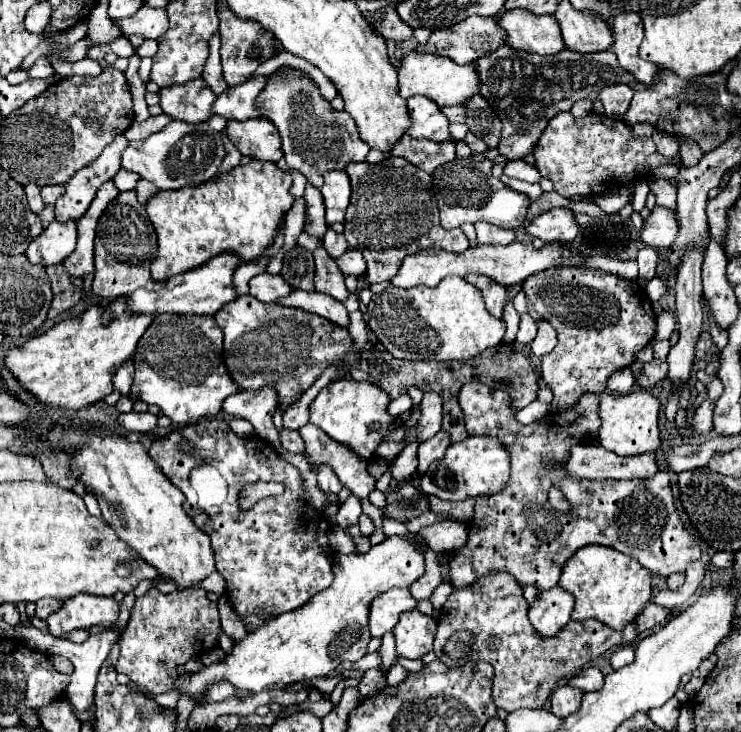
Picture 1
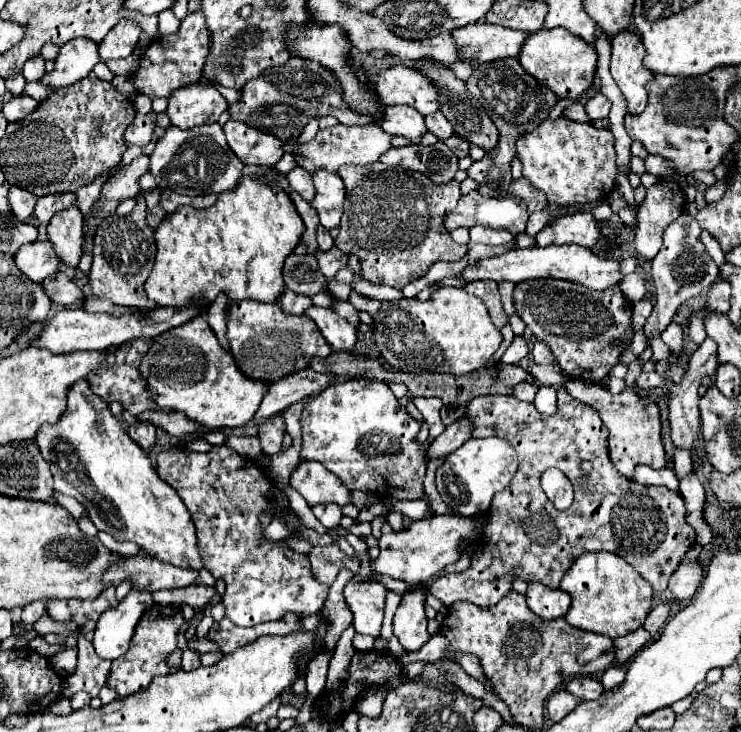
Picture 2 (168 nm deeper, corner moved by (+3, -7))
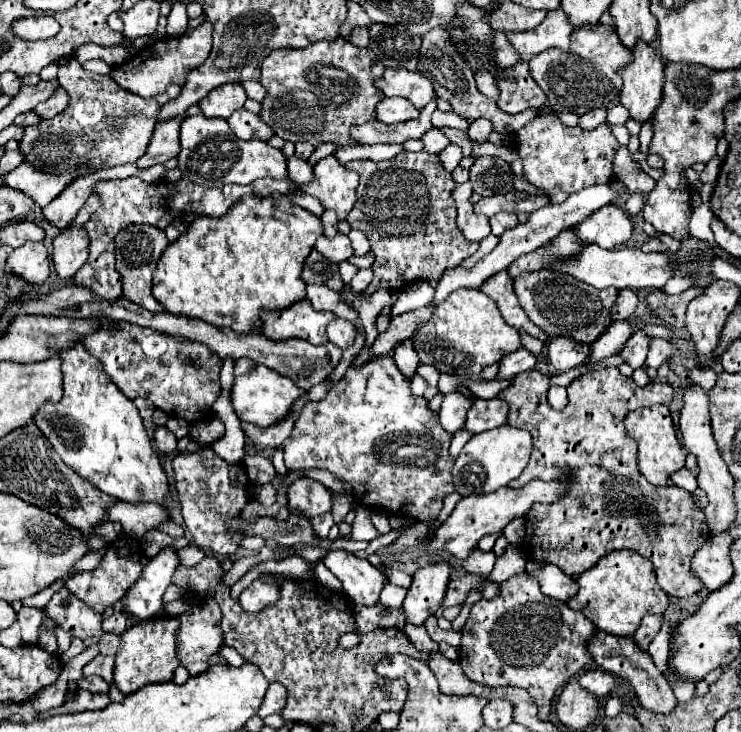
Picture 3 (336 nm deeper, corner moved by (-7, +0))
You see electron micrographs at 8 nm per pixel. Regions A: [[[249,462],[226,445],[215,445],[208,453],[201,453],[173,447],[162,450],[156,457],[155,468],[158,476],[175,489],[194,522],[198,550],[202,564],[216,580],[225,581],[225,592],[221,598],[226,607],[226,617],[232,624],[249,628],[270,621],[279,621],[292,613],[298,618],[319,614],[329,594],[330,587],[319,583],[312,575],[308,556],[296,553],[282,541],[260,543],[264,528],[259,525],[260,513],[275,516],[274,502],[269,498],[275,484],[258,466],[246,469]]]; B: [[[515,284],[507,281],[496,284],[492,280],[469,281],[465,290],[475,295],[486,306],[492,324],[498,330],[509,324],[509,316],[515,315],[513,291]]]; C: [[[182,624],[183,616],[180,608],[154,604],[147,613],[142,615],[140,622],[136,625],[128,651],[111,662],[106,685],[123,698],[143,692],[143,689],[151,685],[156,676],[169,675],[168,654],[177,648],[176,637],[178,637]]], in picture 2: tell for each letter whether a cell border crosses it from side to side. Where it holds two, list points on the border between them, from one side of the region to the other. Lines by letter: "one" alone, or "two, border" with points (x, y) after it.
A: one
B: two, border (497, 284), (500, 302), (509, 315)
C: one

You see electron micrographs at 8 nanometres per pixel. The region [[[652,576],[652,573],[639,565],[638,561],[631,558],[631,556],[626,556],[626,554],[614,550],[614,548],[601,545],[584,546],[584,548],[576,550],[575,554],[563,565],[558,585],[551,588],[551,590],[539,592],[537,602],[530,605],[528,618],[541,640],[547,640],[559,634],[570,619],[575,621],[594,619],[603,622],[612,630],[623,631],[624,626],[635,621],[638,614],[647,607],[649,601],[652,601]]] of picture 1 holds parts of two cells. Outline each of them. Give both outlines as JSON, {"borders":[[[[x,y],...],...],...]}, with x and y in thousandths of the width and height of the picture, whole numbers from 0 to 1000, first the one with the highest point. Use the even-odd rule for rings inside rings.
{"borders":[[[[811,745],[788,746],[760,772],[753,795],[775,818],[771,846],[802,846],[814,850],[826,861],[841,862],[842,855],[857,848],[876,821],[880,821],[880,783],[862,768],[829,749]]],[[[750,799],[744,806],[727,809],[725,822],[715,827],[713,844],[727,872],[738,874],[754,866],[765,854],[773,832],[773,814]]]]}

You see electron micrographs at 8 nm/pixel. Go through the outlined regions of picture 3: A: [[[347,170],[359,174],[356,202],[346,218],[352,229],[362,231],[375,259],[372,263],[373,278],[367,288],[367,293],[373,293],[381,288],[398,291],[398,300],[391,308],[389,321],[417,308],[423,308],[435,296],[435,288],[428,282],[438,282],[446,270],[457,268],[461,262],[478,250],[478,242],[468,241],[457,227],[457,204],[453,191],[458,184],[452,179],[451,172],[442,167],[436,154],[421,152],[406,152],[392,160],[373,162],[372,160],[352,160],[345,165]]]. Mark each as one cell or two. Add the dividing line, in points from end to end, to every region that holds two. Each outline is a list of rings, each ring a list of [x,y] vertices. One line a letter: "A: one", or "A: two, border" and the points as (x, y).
A: two, border (428, 281), (421, 279), (408, 282), (398, 291)

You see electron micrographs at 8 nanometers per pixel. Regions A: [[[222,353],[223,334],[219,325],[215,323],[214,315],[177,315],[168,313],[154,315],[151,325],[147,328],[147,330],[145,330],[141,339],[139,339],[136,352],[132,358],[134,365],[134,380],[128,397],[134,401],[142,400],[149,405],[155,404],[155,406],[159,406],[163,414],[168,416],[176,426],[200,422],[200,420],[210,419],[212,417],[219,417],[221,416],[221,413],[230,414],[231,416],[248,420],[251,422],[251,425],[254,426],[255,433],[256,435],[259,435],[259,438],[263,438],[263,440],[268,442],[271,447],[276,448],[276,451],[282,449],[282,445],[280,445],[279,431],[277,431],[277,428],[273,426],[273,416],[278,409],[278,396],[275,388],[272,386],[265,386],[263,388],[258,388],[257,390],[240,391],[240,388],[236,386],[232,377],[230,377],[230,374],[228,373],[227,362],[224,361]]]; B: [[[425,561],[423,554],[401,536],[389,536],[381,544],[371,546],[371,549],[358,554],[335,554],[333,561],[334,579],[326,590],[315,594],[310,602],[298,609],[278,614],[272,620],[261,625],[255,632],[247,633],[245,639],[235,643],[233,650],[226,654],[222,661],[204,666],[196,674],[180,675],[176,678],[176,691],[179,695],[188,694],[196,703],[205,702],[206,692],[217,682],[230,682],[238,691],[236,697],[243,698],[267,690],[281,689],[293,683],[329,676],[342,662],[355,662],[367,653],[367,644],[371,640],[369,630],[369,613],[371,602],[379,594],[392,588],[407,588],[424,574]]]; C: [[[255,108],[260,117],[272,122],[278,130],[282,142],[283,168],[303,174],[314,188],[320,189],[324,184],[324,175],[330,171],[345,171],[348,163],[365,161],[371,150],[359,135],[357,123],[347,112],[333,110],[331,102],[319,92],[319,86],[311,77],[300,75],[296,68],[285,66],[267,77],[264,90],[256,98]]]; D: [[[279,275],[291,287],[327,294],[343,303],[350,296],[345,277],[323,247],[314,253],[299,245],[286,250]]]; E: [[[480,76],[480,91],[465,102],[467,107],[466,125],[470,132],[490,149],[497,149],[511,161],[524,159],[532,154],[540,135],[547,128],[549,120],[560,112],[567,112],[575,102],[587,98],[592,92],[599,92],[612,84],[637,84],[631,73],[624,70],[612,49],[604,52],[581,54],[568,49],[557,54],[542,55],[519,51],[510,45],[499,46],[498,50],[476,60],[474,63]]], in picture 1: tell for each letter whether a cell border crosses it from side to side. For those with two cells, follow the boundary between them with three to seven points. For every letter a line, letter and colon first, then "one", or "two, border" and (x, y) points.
A: two, border (239, 391), (231, 393), (221, 403), (221, 412)
B: one
C: one
D: two, border (313, 253), (314, 271), (314, 288)
E: two, border (477, 93), (489, 104), (501, 123), (501, 137), (497, 148)

